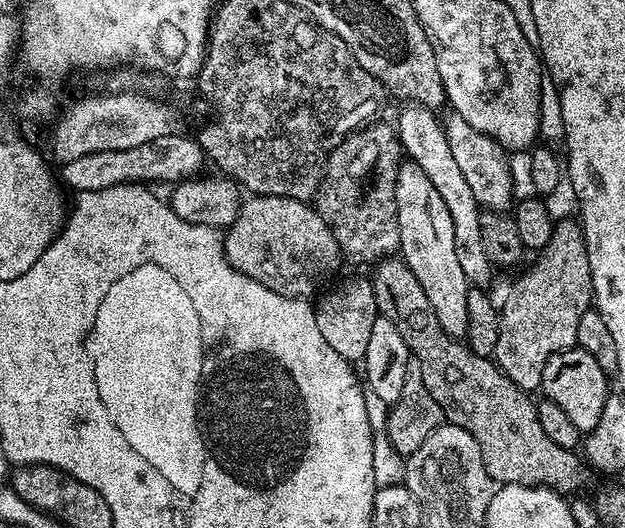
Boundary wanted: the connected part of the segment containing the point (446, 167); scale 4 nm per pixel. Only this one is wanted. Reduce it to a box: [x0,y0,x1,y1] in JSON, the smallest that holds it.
[395,104,491,288]

